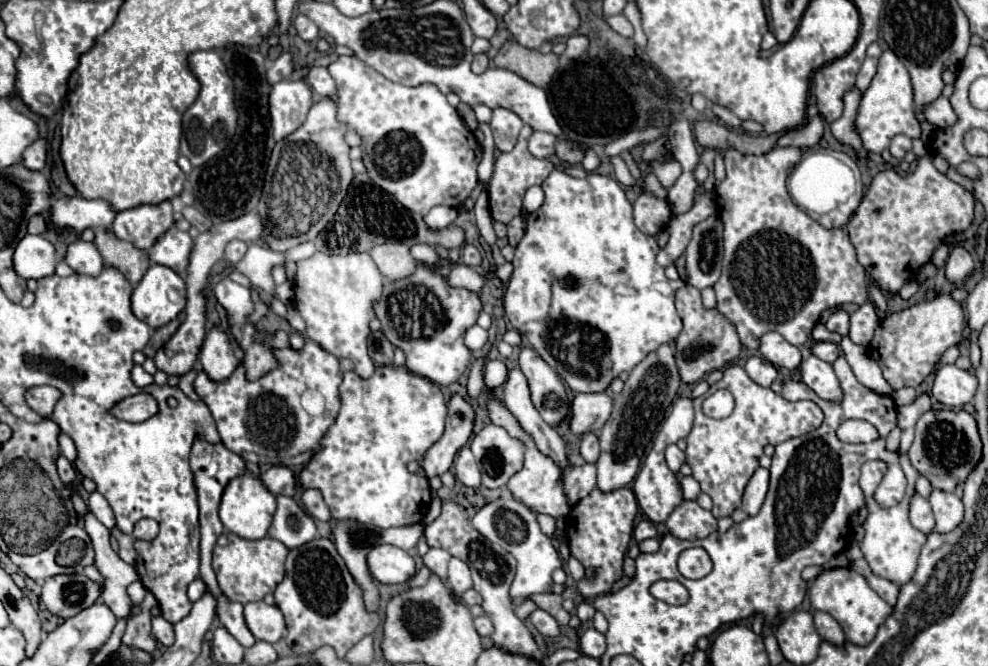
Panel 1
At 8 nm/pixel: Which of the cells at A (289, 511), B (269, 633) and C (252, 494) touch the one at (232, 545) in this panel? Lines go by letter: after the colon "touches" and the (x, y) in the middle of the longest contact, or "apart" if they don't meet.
A: touches (280, 542)
B: touches (255, 600)
C: touches (244, 538)

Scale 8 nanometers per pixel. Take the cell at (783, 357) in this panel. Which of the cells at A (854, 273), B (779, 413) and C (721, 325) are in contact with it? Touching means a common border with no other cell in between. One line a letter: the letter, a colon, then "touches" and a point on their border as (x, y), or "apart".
A: touches (778, 334)
B: apart
C: apart

